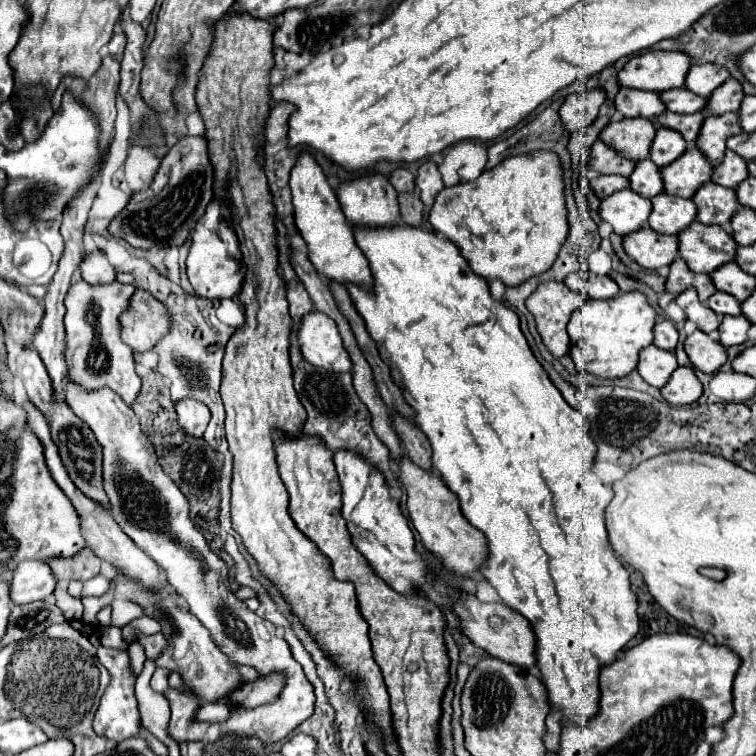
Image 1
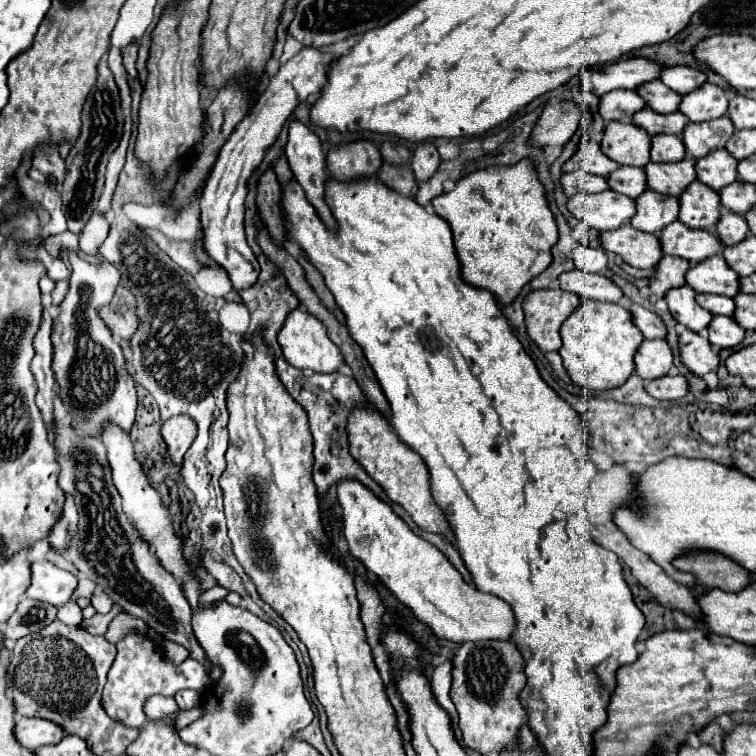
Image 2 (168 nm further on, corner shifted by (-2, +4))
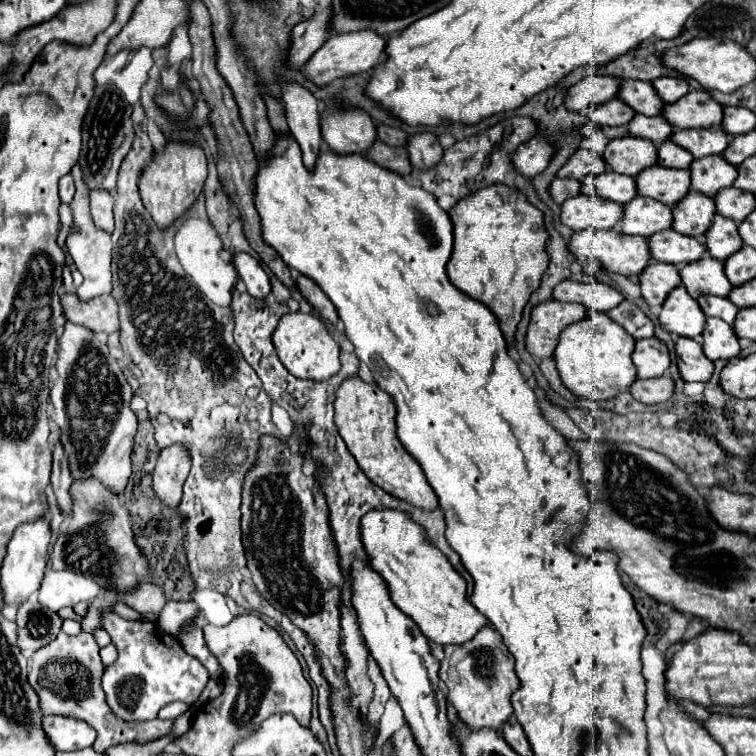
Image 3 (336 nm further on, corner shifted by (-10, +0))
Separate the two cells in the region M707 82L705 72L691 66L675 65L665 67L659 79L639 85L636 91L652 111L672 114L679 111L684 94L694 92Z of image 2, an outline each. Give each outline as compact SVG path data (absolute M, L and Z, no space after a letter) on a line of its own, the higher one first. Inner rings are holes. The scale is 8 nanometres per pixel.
M686 65L665 67L658 80L661 80L663 84L679 95L694 92L695 89L701 88L703 84L708 82L705 72Z
M658 79L639 85L636 91L645 99L647 107L659 113L672 114L678 112L683 98L683 95L672 91L671 88L668 88Z

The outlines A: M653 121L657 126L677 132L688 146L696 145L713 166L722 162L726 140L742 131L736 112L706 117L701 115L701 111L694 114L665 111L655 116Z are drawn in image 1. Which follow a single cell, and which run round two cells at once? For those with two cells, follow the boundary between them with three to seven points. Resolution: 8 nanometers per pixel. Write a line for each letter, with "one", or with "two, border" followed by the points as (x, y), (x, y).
A: two, border (705, 116), (693, 141), (694, 144)

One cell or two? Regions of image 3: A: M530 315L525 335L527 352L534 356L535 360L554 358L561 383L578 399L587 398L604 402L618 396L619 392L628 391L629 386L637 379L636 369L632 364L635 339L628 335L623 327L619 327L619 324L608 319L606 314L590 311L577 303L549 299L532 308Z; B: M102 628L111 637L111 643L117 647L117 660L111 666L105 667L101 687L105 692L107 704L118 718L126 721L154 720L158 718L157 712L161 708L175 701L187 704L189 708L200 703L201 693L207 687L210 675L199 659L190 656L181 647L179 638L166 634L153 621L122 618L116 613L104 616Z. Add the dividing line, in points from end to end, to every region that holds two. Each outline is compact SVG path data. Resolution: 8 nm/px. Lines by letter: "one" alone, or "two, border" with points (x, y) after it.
A: two, border (589, 310), (584, 317), (570, 323), (560, 333), (552, 357)
B: one

